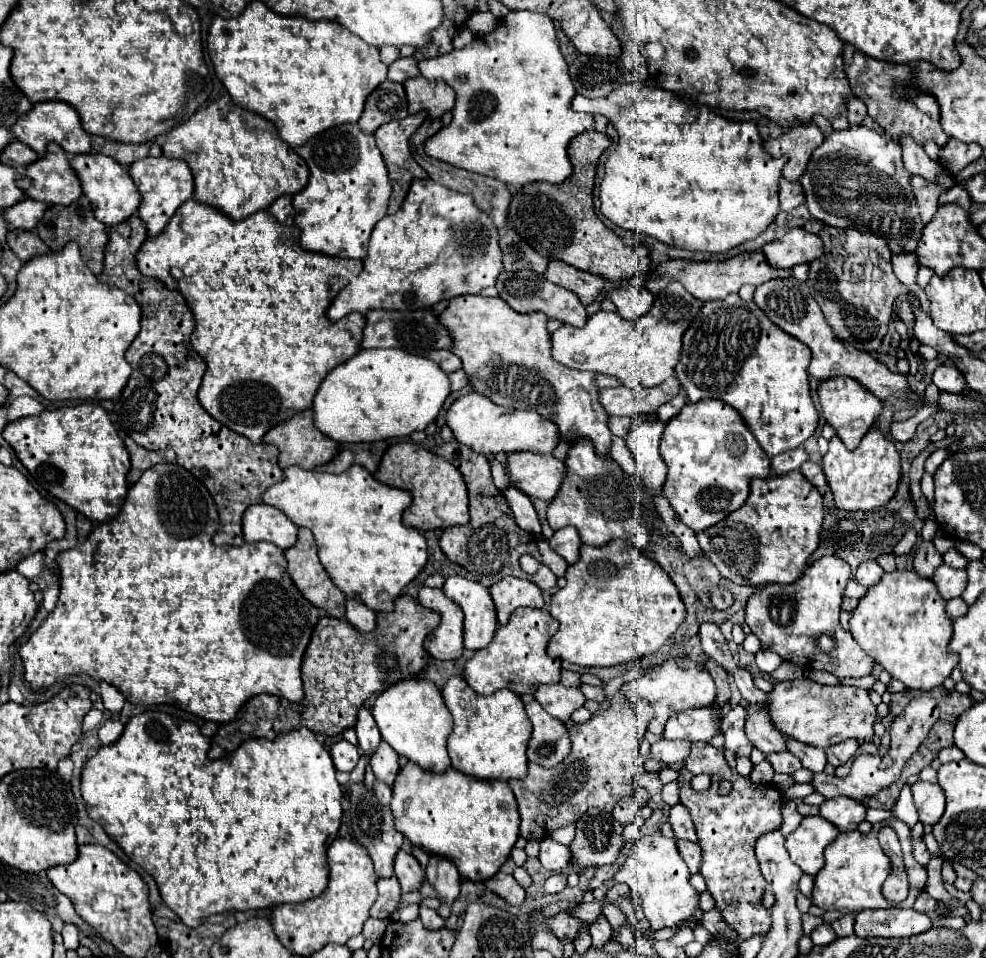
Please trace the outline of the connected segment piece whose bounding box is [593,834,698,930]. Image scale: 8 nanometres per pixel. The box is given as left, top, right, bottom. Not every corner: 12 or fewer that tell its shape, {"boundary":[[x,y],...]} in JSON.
{"boundary":[[640,836],[596,900],[627,884],[654,930],[698,910],[676,838]]}

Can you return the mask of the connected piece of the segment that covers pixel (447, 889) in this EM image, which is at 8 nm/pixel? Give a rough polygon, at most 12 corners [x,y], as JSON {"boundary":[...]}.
{"boundary":[[430,856],[426,880],[438,890],[442,918],[460,892],[460,872],[448,858]]}

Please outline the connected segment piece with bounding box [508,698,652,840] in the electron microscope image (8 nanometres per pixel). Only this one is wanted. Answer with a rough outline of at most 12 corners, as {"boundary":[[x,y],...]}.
{"boundary":[[614,698],[570,728],[564,768],[510,780],[520,838],[634,794],[650,706]]}

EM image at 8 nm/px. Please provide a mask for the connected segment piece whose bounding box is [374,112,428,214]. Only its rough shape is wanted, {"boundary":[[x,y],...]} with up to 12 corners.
{"boundary":[[418,112],[380,126],[374,136],[388,168],[388,214],[402,206],[410,182],[426,172],[410,154],[410,136],[428,118]]}

